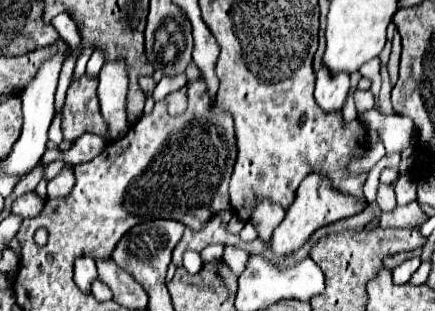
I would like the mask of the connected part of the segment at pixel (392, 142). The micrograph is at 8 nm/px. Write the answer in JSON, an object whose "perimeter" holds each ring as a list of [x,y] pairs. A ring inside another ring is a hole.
{"perimeter":[[[369,110],[359,116],[369,130],[379,130],[387,152],[401,152],[407,146],[413,146],[417,140],[415,126],[407,116],[385,116],[377,110]]]}

